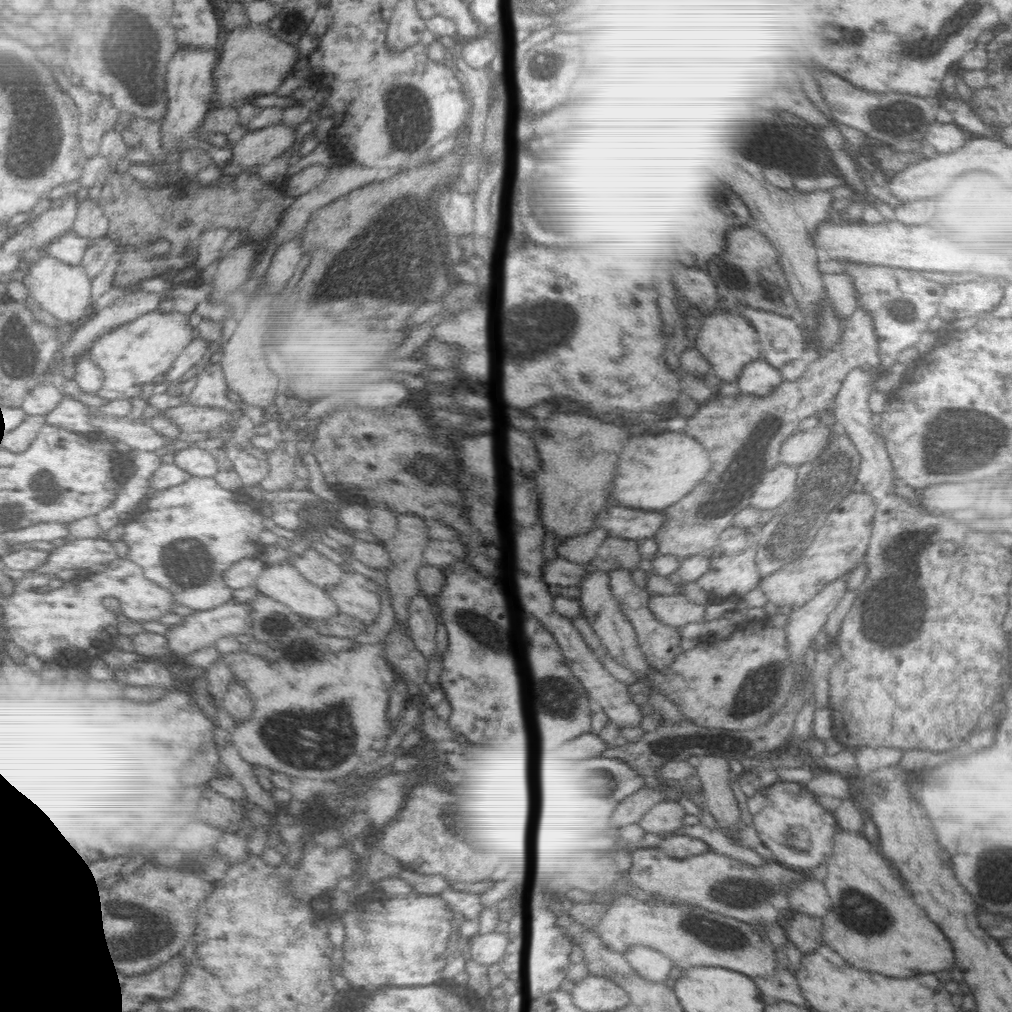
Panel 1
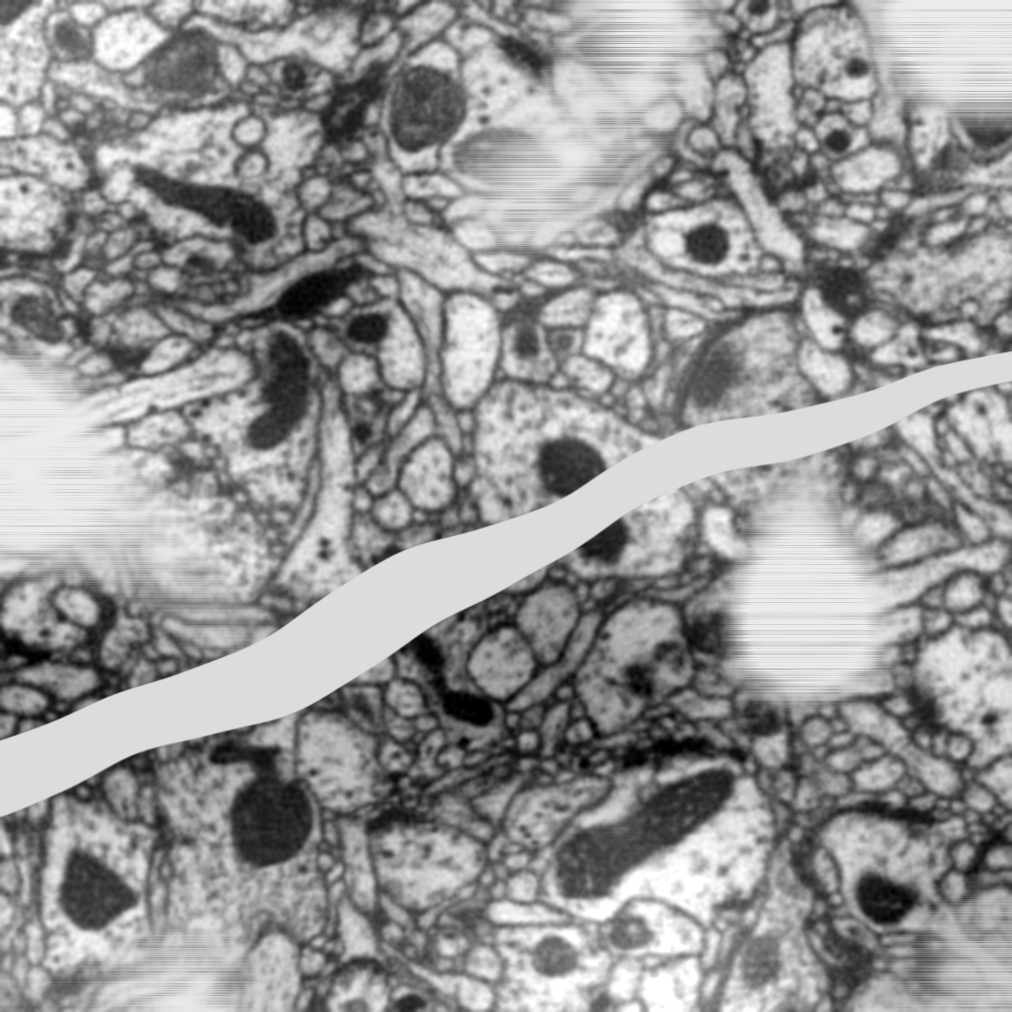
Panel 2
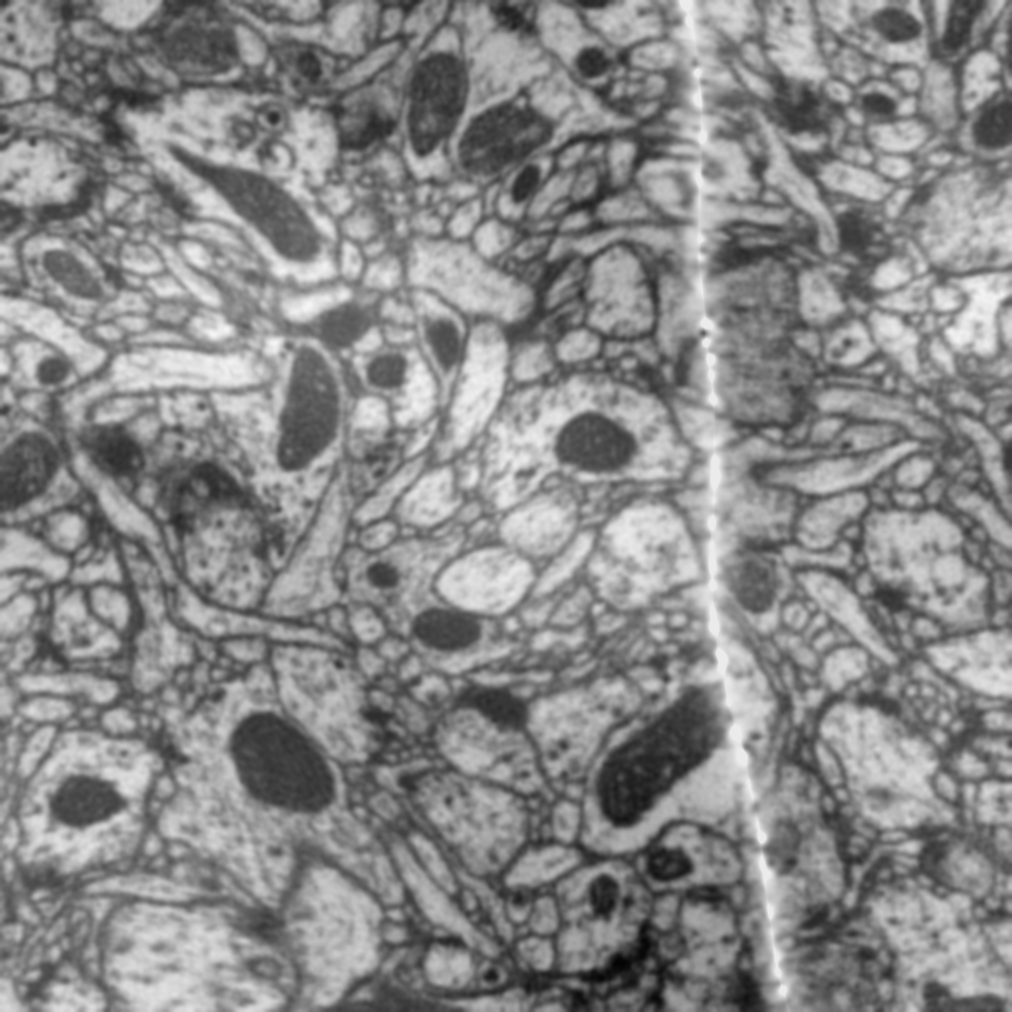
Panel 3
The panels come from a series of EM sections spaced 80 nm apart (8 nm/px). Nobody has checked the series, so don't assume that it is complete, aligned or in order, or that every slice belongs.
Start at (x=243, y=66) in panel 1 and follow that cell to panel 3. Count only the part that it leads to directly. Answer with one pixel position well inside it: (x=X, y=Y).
(x=904, y=138)

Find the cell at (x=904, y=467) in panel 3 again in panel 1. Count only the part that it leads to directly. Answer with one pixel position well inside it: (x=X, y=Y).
(x=195, y=461)

